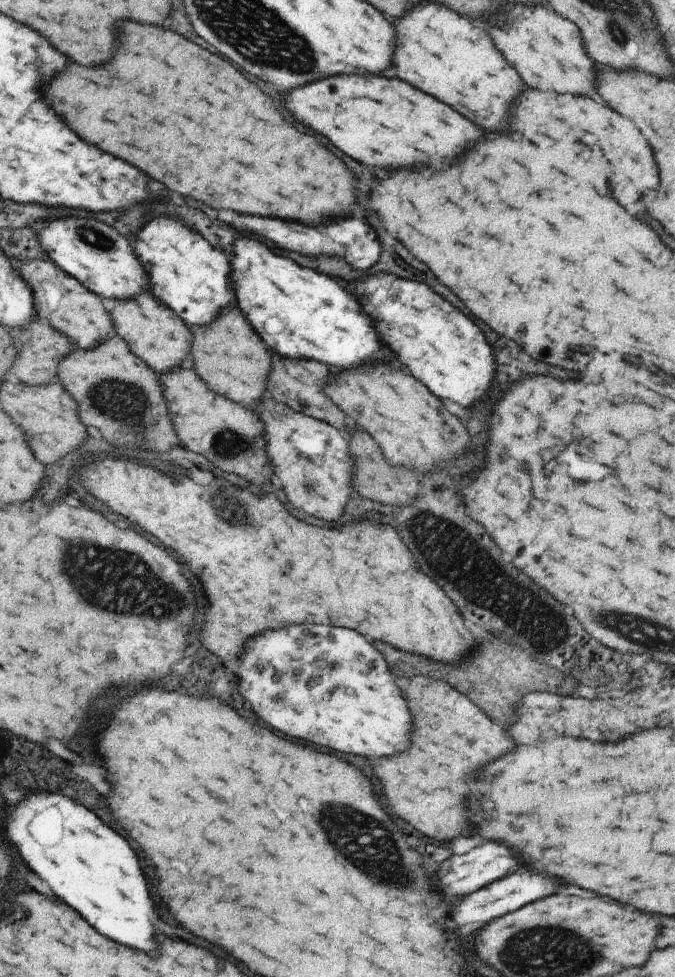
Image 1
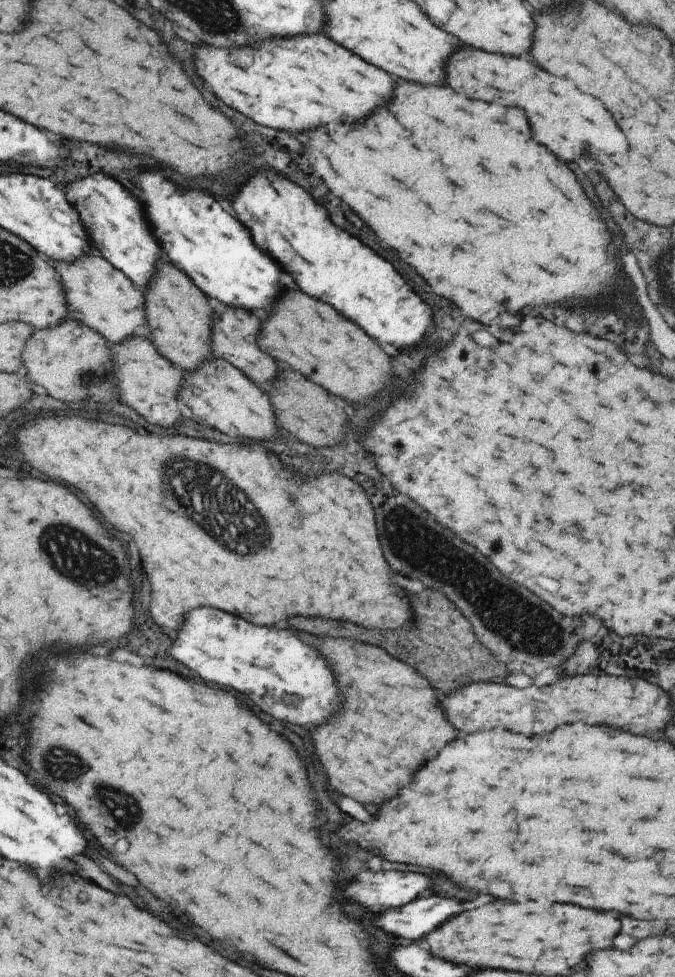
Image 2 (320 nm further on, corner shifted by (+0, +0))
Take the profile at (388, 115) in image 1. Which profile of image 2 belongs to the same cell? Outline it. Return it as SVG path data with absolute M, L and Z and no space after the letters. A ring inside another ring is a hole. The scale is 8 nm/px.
M323 34L265 38L257 46L233 48L199 44L193 52L193 66L197 76L229 108L261 126L289 132L309 130L323 122L363 120L393 90L393 82L383 70L363 62Z

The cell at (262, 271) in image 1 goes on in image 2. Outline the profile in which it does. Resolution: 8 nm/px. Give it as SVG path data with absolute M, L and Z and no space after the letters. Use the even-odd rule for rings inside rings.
M139 170L133 176L133 184L139 190L137 198L145 206L145 214L149 210L149 224L161 250L170 263L179 266L191 278L191 282L195 282L195 286L203 290L205 296L211 296L229 306L245 306L245 310L269 310L269 304L273 302L273 296L277 292L279 266L253 246L249 232L233 216L227 216L227 212L201 190L175 190L175 184L163 178L159 170Z

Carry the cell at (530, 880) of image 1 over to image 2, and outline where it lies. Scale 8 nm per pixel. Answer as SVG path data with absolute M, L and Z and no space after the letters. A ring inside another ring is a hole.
M427 896L417 898L415 902L409 902L399 908L391 908L383 914L375 916L375 926L395 938L401 940L413 940L419 938L433 928L437 928L441 922L445 922L449 916L461 912L459 902Z

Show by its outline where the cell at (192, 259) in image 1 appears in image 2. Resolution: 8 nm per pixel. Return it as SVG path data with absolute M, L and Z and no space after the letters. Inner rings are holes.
M91 174L89 178L81 178L79 182L73 180L62 188L65 188L65 198L79 215L91 248L97 248L113 268L120 270L143 291L146 282L152 277L151 272L154 273L157 242L153 240L149 226L145 224L139 202L113 178L107 178L103 174Z

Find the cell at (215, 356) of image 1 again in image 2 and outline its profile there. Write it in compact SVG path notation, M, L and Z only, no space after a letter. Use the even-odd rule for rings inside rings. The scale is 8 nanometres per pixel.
M161 262L159 266L154 266L155 270L152 277L146 282L143 291L144 310L146 316L147 328L149 332L147 338L155 347L155 350L166 358L174 367L182 372L190 373L203 359L211 357L210 352L210 320L212 317L212 308L207 304L204 294L193 286L193 282L170 262Z

